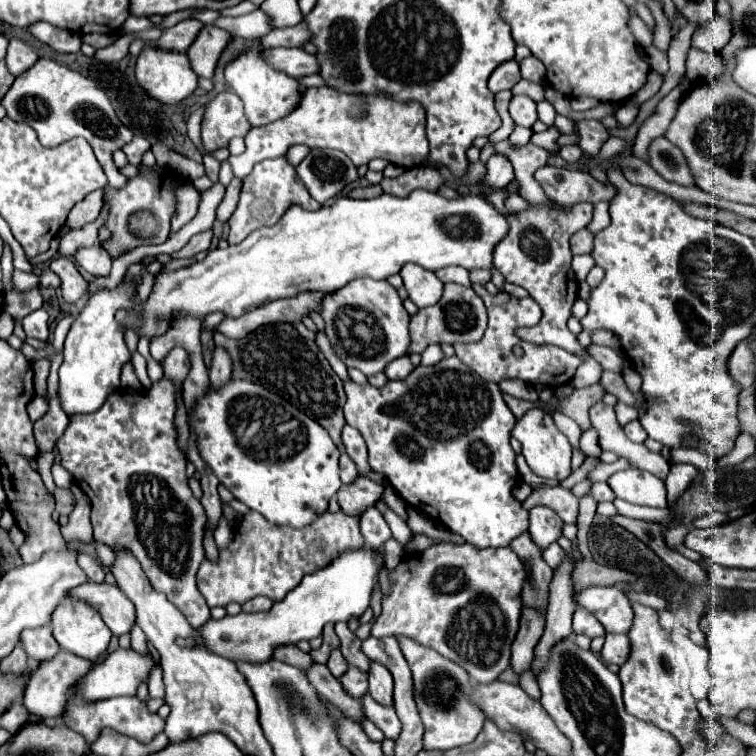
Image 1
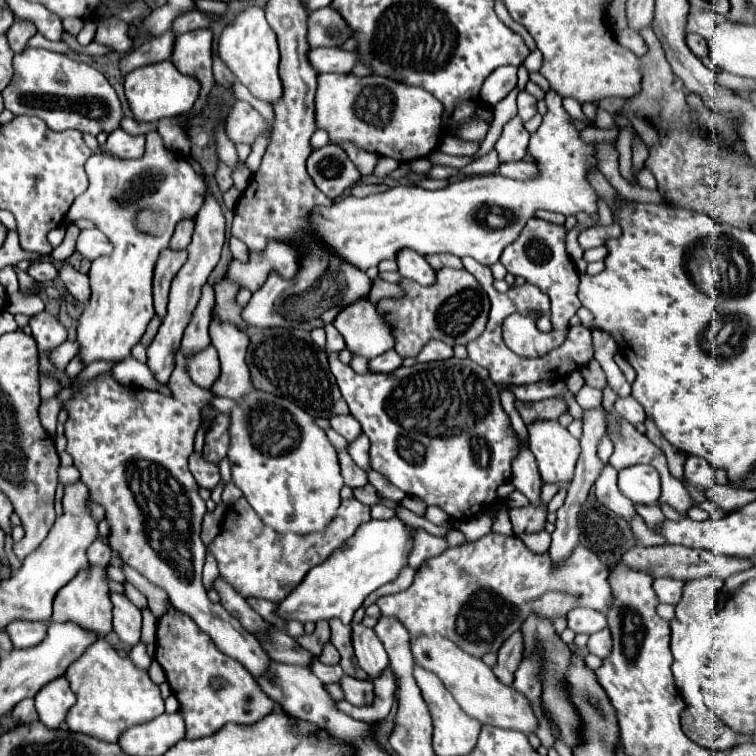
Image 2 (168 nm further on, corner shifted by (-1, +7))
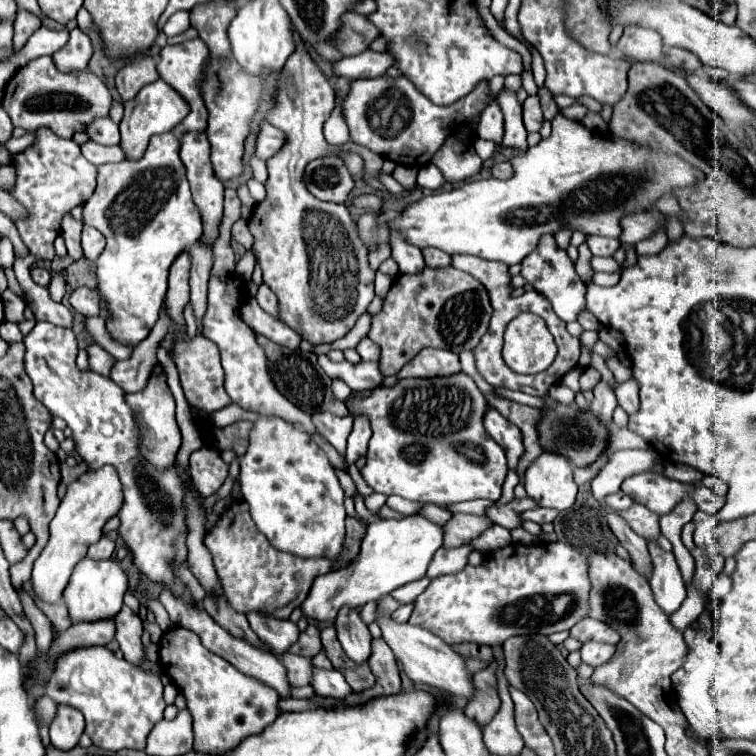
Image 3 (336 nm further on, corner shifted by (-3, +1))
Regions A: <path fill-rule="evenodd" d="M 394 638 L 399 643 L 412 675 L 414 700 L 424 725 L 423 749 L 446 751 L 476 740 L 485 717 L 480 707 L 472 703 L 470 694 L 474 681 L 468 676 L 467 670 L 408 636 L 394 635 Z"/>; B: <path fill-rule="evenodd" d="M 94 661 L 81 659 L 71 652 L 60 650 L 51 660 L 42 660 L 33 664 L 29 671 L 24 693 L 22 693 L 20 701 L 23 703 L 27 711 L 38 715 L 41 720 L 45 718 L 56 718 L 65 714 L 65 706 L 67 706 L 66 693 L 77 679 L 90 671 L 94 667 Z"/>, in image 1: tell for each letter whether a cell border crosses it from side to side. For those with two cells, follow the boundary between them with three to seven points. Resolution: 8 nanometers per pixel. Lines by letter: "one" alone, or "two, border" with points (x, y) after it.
A: one
B: one

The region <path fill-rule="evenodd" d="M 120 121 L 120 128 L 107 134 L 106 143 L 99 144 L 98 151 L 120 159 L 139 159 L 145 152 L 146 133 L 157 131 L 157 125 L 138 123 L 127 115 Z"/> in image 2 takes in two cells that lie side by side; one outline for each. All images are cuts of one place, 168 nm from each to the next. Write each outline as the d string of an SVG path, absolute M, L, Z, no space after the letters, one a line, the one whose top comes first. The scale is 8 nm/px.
M123 115L120 120L120 129L129 133L129 135L146 135L150 131L157 131L157 125L153 123L138 123L135 119Z
M119 128L107 134L106 143L99 144L98 151L120 159L139 159L144 155L145 143L145 135L129 135Z

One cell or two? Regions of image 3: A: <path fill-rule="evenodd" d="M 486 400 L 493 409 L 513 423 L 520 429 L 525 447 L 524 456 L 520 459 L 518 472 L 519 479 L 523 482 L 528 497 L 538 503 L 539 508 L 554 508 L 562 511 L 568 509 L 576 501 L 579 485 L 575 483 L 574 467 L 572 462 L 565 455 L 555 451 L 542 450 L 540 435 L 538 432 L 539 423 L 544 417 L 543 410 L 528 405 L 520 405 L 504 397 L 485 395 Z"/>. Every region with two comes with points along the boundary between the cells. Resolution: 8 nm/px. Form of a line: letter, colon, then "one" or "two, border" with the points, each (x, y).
A: two, border (543, 450), (525, 469), (522, 476), (523, 481)

